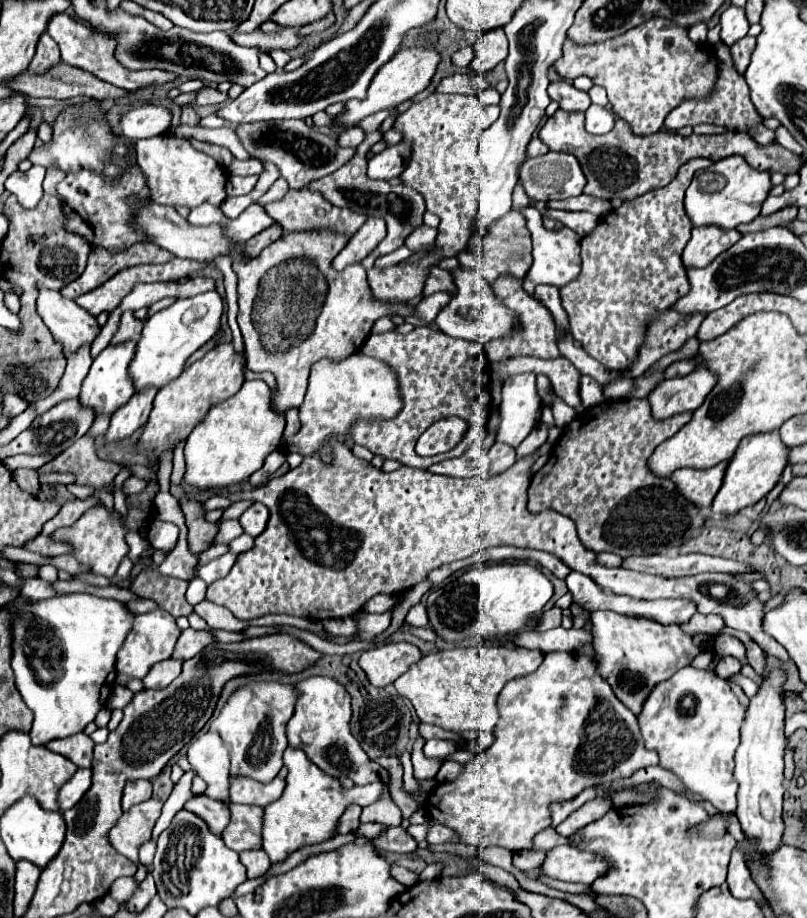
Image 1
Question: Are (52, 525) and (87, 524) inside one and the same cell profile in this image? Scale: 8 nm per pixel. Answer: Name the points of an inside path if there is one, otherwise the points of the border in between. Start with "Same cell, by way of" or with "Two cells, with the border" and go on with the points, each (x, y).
Two cells, with the border (53, 536), (58, 529), (70, 527), (70, 525), (76, 523), (86, 511), (103, 504)

